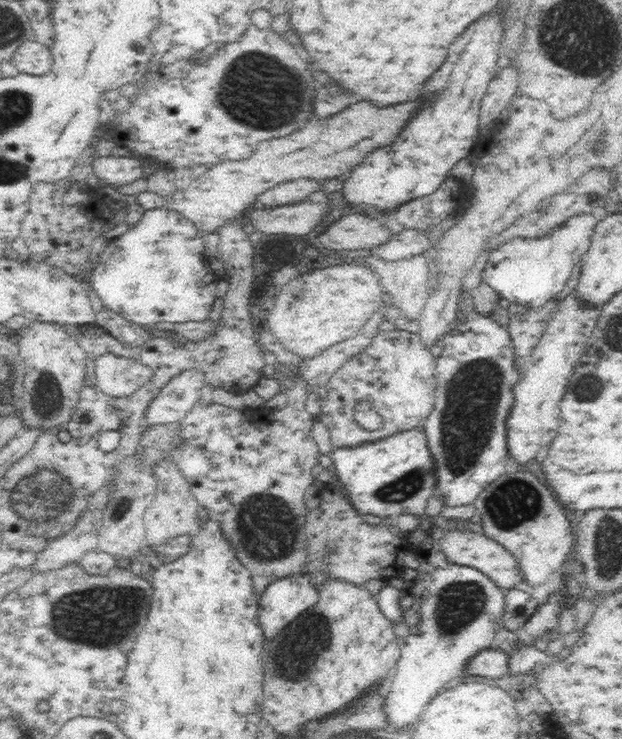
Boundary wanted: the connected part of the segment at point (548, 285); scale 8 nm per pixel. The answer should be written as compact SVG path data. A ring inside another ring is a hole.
M592 214L574 215L566 224L554 228L550 236L530 240L516 238L514 242L508 242L490 252L490 260L482 271L482 280L492 286L498 296L506 298L506 302L502 302L506 306L538 309L564 290L574 266L581 262L590 246L596 225L597 220Z

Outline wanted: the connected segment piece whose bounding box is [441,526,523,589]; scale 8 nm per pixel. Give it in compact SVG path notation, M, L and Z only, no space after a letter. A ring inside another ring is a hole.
M456 526L453 529L446 528L446 532L441 538L441 551L446 554L448 562L476 568L500 588L514 589L514 586L523 582L516 558L501 544L484 534L475 534L468 530L456 530Z

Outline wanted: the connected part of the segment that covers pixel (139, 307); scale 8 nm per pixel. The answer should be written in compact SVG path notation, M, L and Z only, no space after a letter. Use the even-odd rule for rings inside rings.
M153 208L145 210L142 216L122 235L113 238L97 259L92 259L92 288L102 306L124 316L124 319L147 328L160 322L182 324L209 319L216 298L216 284L221 277L210 270L202 256L202 234L188 218L174 212L174 209Z

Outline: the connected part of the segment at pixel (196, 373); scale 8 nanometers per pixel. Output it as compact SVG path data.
M197 368L184 370L172 377L158 393L154 400L150 401L146 414L146 426L152 425L166 425L179 426L185 413L194 406L199 400L201 388L206 384L205 375L202 374Z

